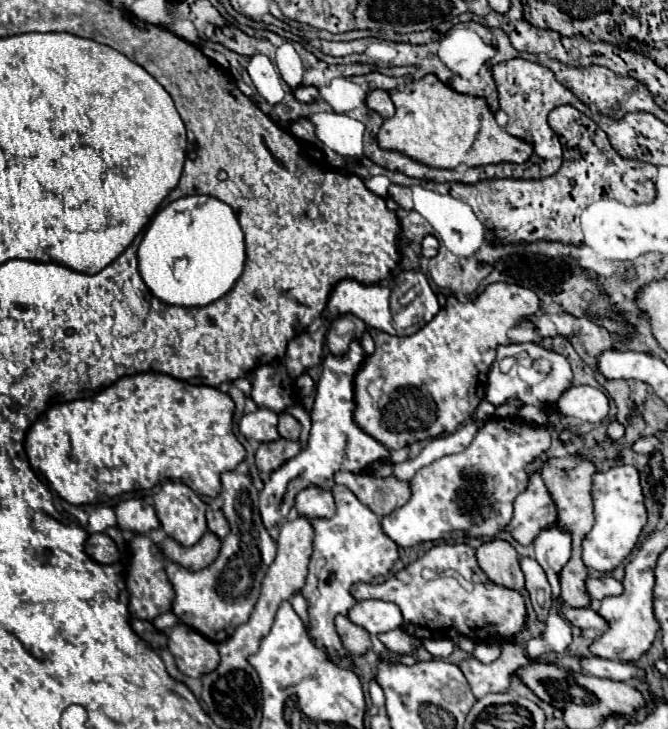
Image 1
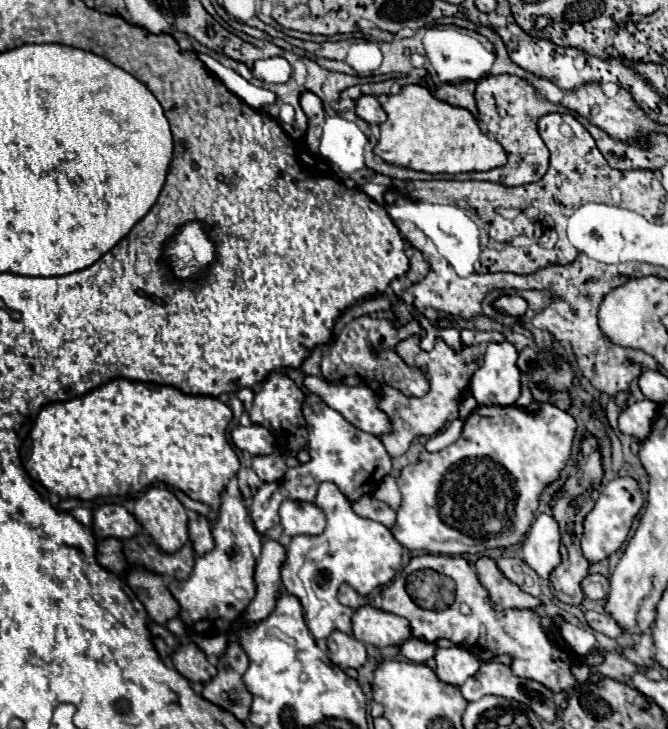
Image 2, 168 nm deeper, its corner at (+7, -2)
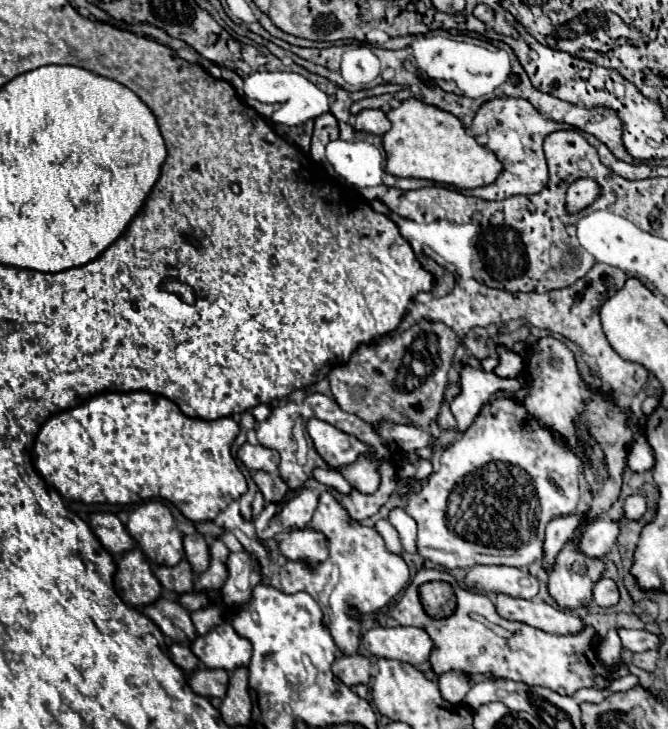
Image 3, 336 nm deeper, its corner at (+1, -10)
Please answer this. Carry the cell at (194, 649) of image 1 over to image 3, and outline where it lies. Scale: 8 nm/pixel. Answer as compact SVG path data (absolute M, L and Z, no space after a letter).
M200 667L196 669L188 683L192 687L194 693L202 695L202 697L218 697L224 699L226 689L228 689L228 673L222 669L208 669L208 667Z

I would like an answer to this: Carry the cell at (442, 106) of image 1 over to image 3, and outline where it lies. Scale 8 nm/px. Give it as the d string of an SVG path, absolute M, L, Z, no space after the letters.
M406 99L398 109L392 109L388 113L388 119L392 123L392 129L382 137L382 143L386 149L386 171L396 177L418 177L442 185L452 185L456 189L474 189L494 183L494 179L502 171L502 163L498 163L496 155L486 147L478 145L472 135L466 135L466 129L460 119L448 111L442 111L434 105L426 105L418 99Z

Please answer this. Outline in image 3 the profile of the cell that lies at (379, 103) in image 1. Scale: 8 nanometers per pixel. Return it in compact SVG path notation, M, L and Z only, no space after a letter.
M366 109L356 115L354 129L382 137L386 131L390 131L390 121L380 109Z

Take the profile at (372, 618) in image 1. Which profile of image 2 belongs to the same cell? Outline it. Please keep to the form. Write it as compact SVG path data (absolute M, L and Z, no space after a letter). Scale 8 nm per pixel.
M362 605L352 615L352 633L362 643L386 647L406 641L410 637L410 627L404 617L376 609L372 605Z

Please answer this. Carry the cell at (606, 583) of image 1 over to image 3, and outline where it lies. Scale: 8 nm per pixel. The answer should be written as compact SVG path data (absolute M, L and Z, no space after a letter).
M602 577L596 585L594 585L594 601L600 607L614 607L618 603L618 587L612 579Z

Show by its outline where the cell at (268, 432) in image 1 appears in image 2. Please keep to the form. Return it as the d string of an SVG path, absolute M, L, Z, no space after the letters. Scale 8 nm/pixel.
M252 423L250 427L234 427L232 441L238 449L248 451L250 455L270 455L274 451L274 435L264 425L256 423Z

